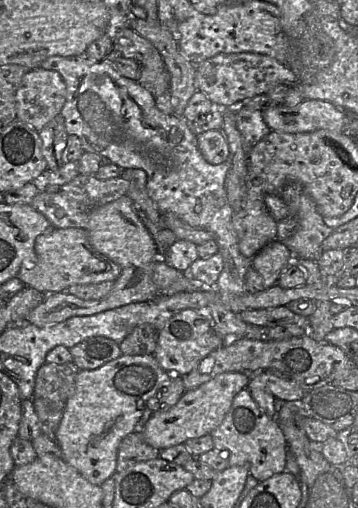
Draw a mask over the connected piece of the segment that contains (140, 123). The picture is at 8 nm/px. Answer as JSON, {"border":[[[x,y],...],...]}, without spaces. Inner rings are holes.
{"border":[[[51,56],[45,59],[40,67],[46,70],[54,70],[60,73],[66,84],[66,101],[61,110],[61,115],[64,118],[65,128],[69,135],[75,135],[81,140],[82,149],[85,152],[97,153],[103,157],[109,159],[112,164],[119,166],[123,169],[141,169],[146,172],[147,181],[146,181],[146,189],[147,194],[150,199],[157,206],[158,210],[161,213],[171,212],[175,214],[182,221],[187,223],[193,228],[201,228],[208,232],[210,232],[215,242],[219,248],[219,254],[221,254],[224,261],[224,268],[218,278],[218,281],[215,285],[215,289],[219,292],[219,294],[232,294],[232,295],[242,295],[244,293],[248,293],[245,290],[245,275],[248,269],[251,267],[251,259],[245,257],[241,254],[238,245],[238,237],[237,233],[232,225],[232,215],[233,209],[228,203],[227,193],[225,189],[225,179],[228,172],[228,165],[225,162],[217,165],[213,165],[208,163],[198,148],[197,136],[191,129],[190,123],[188,123],[183,117],[176,116],[174,114],[165,114],[161,112],[155,104],[155,96],[139,81],[134,81],[129,78],[122,76],[114,67],[110,60],[98,61],[91,60],[86,56],[71,56],[71,57],[63,57],[63,56]]]}

